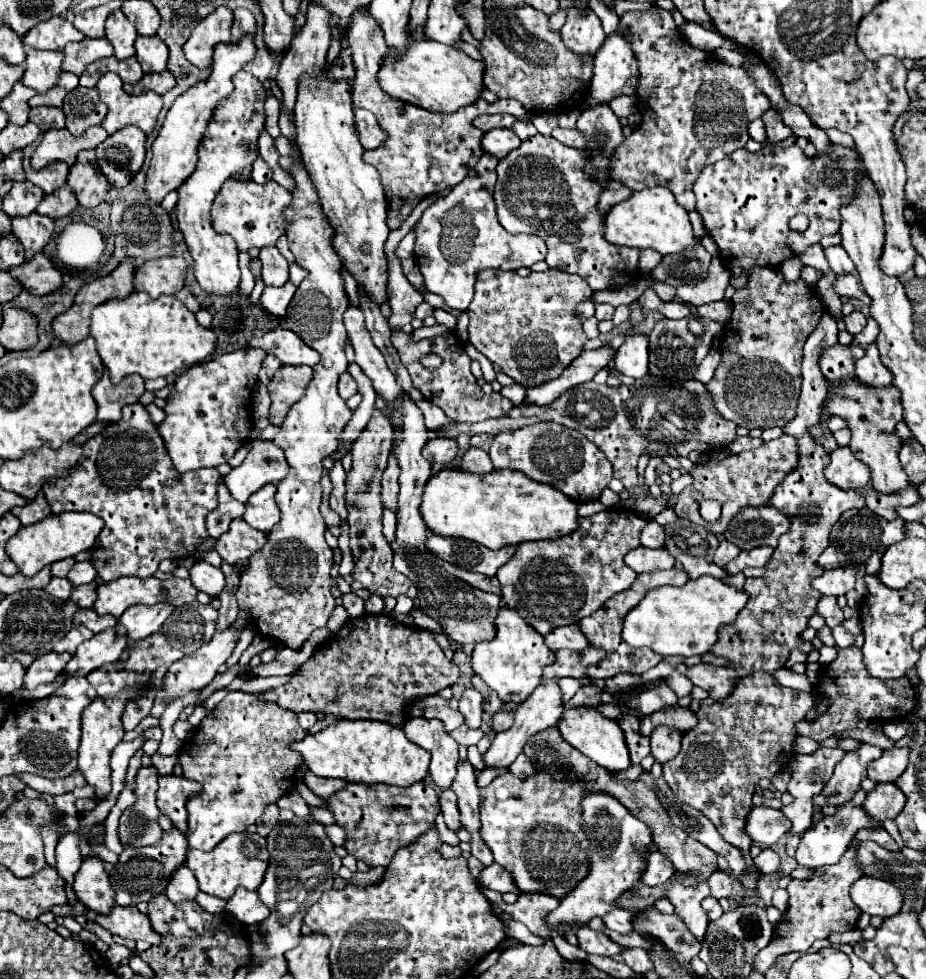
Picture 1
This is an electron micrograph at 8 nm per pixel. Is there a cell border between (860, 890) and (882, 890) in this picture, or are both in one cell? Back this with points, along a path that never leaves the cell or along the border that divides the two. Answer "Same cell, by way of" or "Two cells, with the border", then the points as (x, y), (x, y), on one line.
Same cell, by way of (871, 894)

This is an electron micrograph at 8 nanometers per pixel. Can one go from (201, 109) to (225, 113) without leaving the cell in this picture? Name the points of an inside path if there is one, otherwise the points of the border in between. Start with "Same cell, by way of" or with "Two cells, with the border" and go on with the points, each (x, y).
Two cells, with the border (180, 186), (197, 168), (199, 145), (207, 132), (207, 127), (211, 122), (217, 105), (231, 95), (234, 91), (232, 78), (239, 71), (244, 70)

